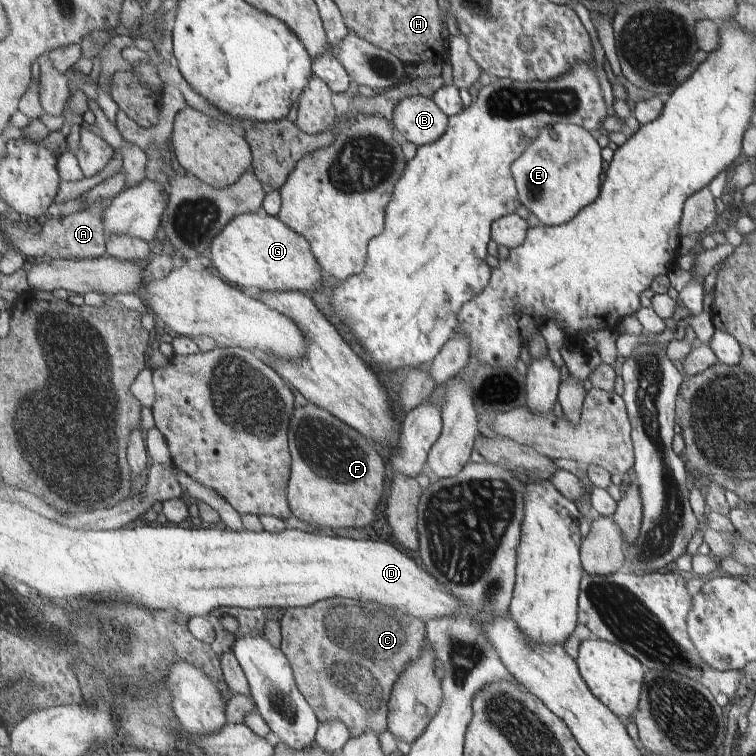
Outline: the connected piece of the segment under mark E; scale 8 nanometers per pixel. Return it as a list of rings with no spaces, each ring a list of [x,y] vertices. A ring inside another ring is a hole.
[[[555,123],[544,128],[538,138],[529,143],[528,150],[513,163],[512,173],[527,210],[543,225],[562,225],[600,198],[601,176],[607,165],[603,164],[596,134],[574,124]]]

